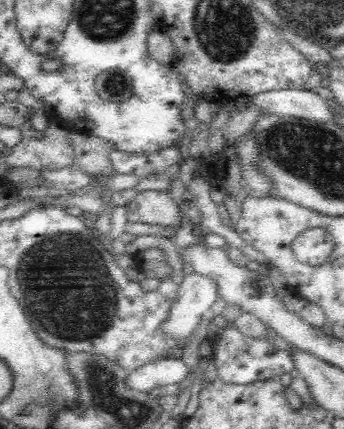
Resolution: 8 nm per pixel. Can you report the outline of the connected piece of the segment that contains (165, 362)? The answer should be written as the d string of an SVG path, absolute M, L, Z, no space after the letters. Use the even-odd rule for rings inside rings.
M166 357L129 371L124 383L132 391L148 392L152 388L163 391L168 384L181 383L187 372L188 367L181 358Z

